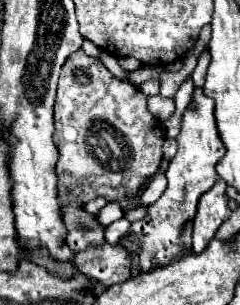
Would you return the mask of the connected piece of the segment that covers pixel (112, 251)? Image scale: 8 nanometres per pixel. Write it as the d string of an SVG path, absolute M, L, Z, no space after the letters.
M103 243L103 247L89 247L73 255L75 267L93 281L99 281L105 287L123 283L131 277L131 261L127 251L121 245Z

